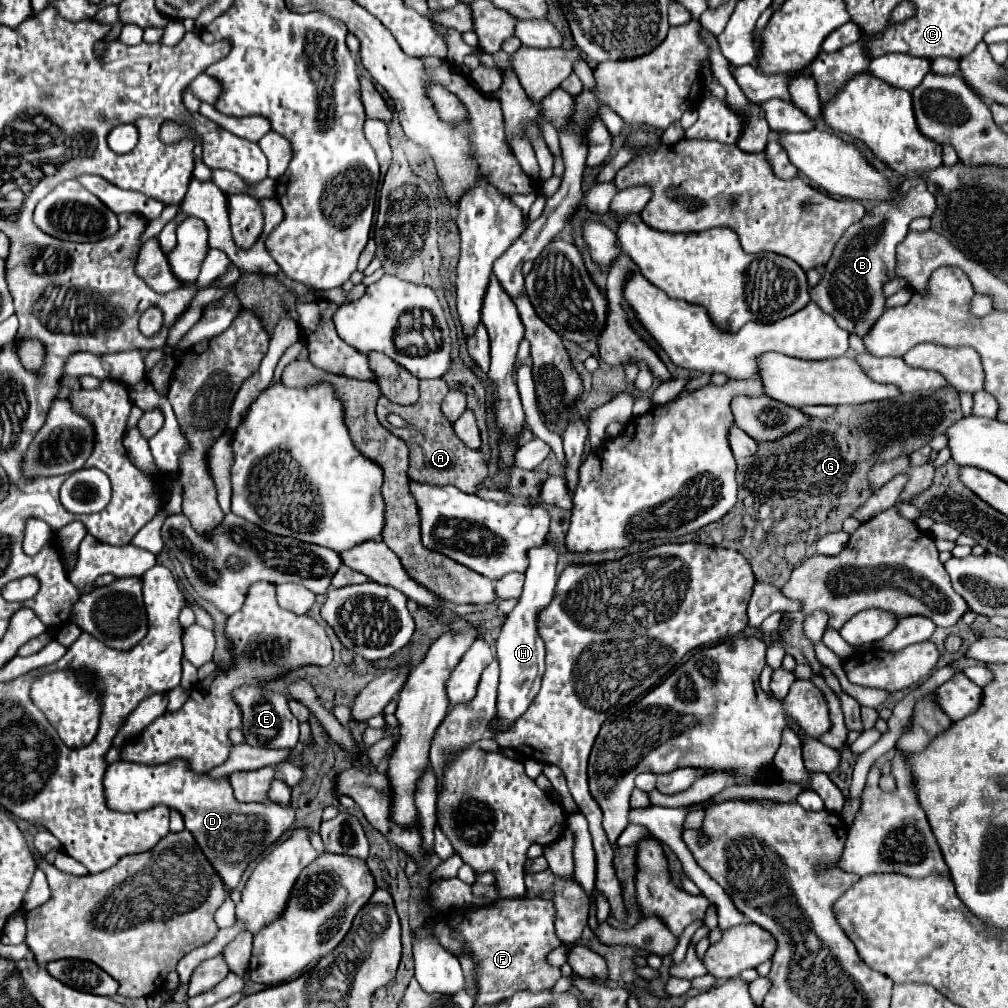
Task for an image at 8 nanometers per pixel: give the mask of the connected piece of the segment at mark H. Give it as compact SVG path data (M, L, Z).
M546 542L540 548L532 548L528 552L530 566L526 570L524 592L518 600L518 606L508 614L502 632L498 636L498 662L500 662L500 686L498 686L498 726L510 726L520 714L526 712L530 702L536 698L540 690L540 682L544 676L544 642L536 630L536 616L554 596L556 576L556 560L558 552L552 542Z

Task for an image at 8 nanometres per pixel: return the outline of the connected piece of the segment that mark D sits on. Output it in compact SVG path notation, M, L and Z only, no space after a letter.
M178 760L160 766L114 762L104 774L104 796L106 804L118 812L142 812L156 804L180 810L186 828L192 832L228 892L236 890L242 872L254 858L254 852L260 856L294 822L294 810L290 806L272 802L242 804L234 800L228 780L214 782L206 774L188 772L186 764Z

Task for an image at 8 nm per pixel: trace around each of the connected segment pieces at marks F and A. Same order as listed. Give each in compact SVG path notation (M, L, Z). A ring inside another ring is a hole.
M512 898L496 900L484 908L470 908L464 912L460 932L476 956L476 974L480 980L478 1006L498 1004L520 990L550 990L560 978L560 970L546 962L546 954L562 944L554 934L554 906L548 900Z
M440 378L434 380L422 380L420 382L420 398L416 404L410 406L398 406L392 404L388 398L380 398L376 406L376 414L380 424L390 430L394 436L402 438L408 444L410 450L410 466L408 466L408 476L414 482L422 484L436 484L436 486L446 486L452 484L462 492L474 494L478 484L482 484L488 478L488 468L482 460L482 454L478 450L468 450L454 434L452 424L444 420L440 412L440 402L448 394L448 384ZM386 414L398 414L408 426L404 428L394 428L388 424ZM422 444L422 446L420 446Z

